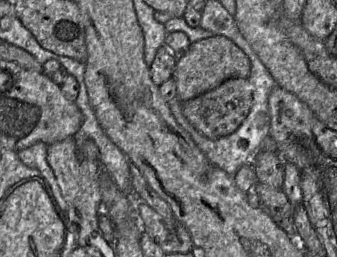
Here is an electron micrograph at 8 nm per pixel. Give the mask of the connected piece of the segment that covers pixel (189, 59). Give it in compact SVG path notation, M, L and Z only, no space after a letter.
M213 36L192 43L186 54L177 60L172 77L176 82L177 98L181 102L191 100L216 89L232 78L246 78L250 74L250 60L246 54L225 36Z

